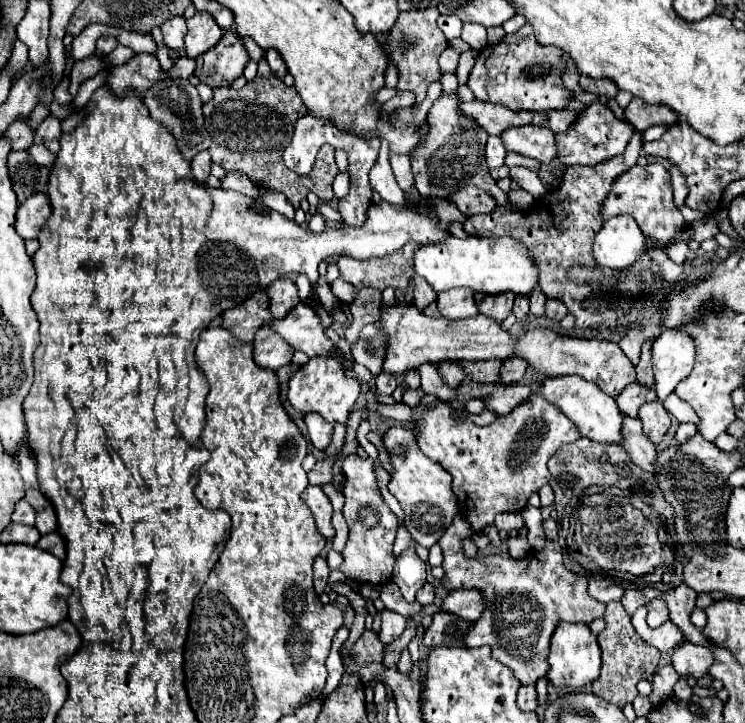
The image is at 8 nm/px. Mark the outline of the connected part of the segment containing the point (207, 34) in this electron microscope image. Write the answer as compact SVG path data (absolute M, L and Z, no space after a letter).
M196 11L192 19L186 21L188 23L188 35L186 35L186 57L196 59L198 55L206 53L208 49L212 49L220 37L222 37L222 29L216 25L214 17L204 13L204 11Z

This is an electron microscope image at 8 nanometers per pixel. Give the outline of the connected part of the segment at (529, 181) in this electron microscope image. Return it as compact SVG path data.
M510 167L510 175L508 177L516 179L522 189L526 189L528 193L534 195L534 199L542 199L548 193L548 189L538 179L538 175L532 173L532 171L528 171L528 169L524 169L524 167Z

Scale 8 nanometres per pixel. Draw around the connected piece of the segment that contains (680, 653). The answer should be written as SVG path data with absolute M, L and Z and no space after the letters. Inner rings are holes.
M684 643L682 647L676 647L672 653L672 665L682 677L694 677L700 679L708 673L712 667L714 653L710 647Z

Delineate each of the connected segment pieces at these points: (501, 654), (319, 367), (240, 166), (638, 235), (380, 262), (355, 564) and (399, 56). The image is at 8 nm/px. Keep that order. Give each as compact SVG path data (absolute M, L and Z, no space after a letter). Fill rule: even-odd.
M456 515L452 525L438 541L444 555L444 577L440 583L448 591L464 587L478 589L486 601L484 613L478 621L472 623L472 629L462 637L462 643L464 647L490 645L492 657L508 665L522 685L536 683L548 671L550 637L556 631L556 625L560 621L590 625L596 617L604 615L606 605L588 595L588 577L574 575L564 567L562 549L556 541L546 539L544 547L530 549L530 553L522 559L512 559L506 555L486 555L472 559L466 557L462 549L462 539L468 535L472 535L472 527L468 521L464 521L462 515Z
M310 359L306 365L298 369L298 373L290 379L290 389L288 389L288 401L290 405L300 411L302 415L310 411L318 411L326 421L330 423L348 423L348 415L360 395L360 383L350 377L346 371L340 369L340 363L336 359Z
M262 59L258 63L258 75L252 83L246 83L242 89L218 87L214 89L214 97L204 103L204 117L208 125L208 133L212 137L210 155L212 163L222 165L226 171L242 171L258 185L278 191L286 195L286 199L298 209L300 201L314 191L322 201L330 201L332 181L338 175L338 167L334 161L334 149L320 149L320 157L310 173L310 177L302 179L282 163L282 151L292 139L294 123L306 113L306 105L302 103L296 87L286 87L282 79L274 77L268 63ZM238 107L248 107L242 115Z
M630 215L610 217L594 241L594 257L598 265L624 269L632 265L644 249L644 235Z
M406 245L400 249L400 253L380 257L380 259L368 259L368 261L356 261L354 257L342 255L338 259L340 275L360 291L362 287L372 287L378 291L384 291L386 287L392 287L396 291L406 293L414 279L414 265L412 255L420 245Z
M350 453L344 457L342 471L346 475L346 483L342 489L346 503L344 503L342 513L350 527L350 535L348 535L346 547L342 549L344 561L338 569L346 575L346 579L350 579L354 583L384 585L392 577L392 565L394 565L392 545L396 539L398 519L388 509L388 505L384 503L384 499L380 495L372 459L360 459L356 453Z
M436 7L400 13L394 27L386 33L386 51L398 67L398 91L416 93L416 105L424 101L428 85L442 77L442 71L438 67L438 57L448 47L448 39L436 25L438 15L440 11Z

